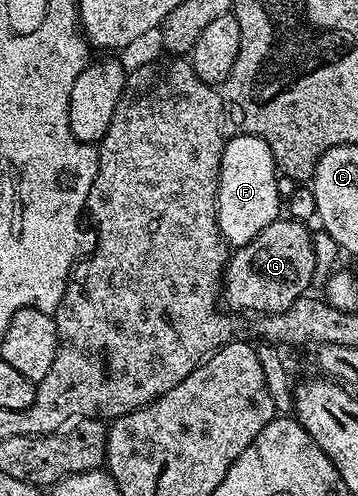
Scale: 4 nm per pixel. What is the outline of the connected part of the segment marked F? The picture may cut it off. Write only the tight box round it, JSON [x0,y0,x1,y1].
[216,134,282,248]

